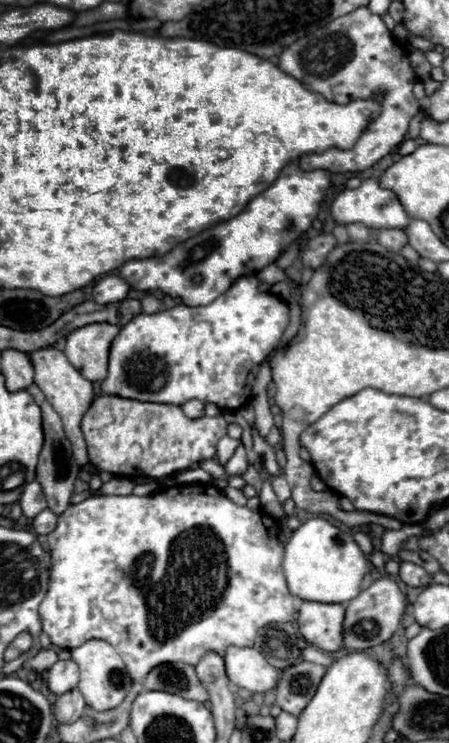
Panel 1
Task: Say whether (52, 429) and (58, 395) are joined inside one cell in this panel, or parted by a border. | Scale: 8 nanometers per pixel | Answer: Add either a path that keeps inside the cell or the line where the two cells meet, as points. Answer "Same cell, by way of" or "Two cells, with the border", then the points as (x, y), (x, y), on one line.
Two cells, with the border (34, 384), (39, 387), (43, 395), (45, 395), (45, 399), (53, 406), (53, 409), (62, 419), (64, 434), (71, 442), (73, 457), (76, 461)

